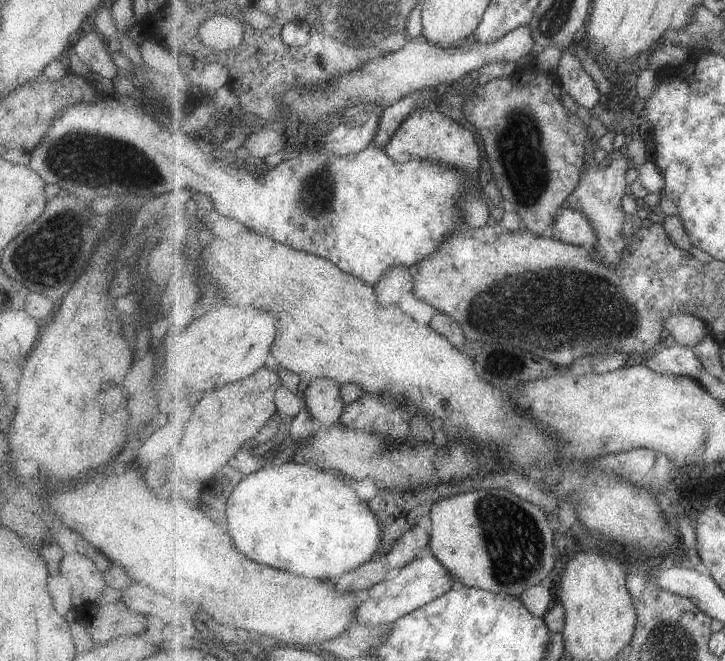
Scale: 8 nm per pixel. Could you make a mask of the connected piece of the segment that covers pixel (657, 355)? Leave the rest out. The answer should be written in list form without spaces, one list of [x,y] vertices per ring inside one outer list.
[[[679,343],[668,348],[659,348],[645,356],[643,365],[656,372],[698,380],[703,370],[706,371],[704,362],[696,351]]]

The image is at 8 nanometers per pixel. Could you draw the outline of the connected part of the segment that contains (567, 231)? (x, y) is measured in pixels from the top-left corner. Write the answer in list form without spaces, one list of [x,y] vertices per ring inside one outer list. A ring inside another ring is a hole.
[[[573,209],[561,212],[549,235],[565,244],[587,248],[593,247],[598,240],[598,234],[595,233],[591,220],[583,212]]]

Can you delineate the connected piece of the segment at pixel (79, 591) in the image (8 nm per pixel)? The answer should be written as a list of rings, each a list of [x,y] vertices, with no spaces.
[[[63,553],[59,571],[69,582],[73,608],[100,603],[101,590],[106,587],[104,572],[99,572],[92,560],[78,553]]]

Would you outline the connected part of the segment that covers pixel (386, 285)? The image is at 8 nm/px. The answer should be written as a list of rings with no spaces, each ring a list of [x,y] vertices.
[[[397,264],[379,280],[376,285],[378,300],[381,304],[398,304],[403,294],[412,293],[414,288],[414,269]]]

